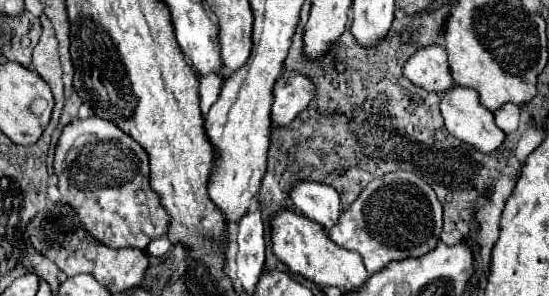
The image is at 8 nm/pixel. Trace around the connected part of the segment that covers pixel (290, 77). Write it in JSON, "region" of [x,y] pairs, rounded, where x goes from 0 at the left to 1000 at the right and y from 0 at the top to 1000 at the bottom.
{"region":[[[514,243],[499,284],[499,345],[495,345],[495,432],[525,426],[550,365],[565,345],[565,270],[543,243]]]}

